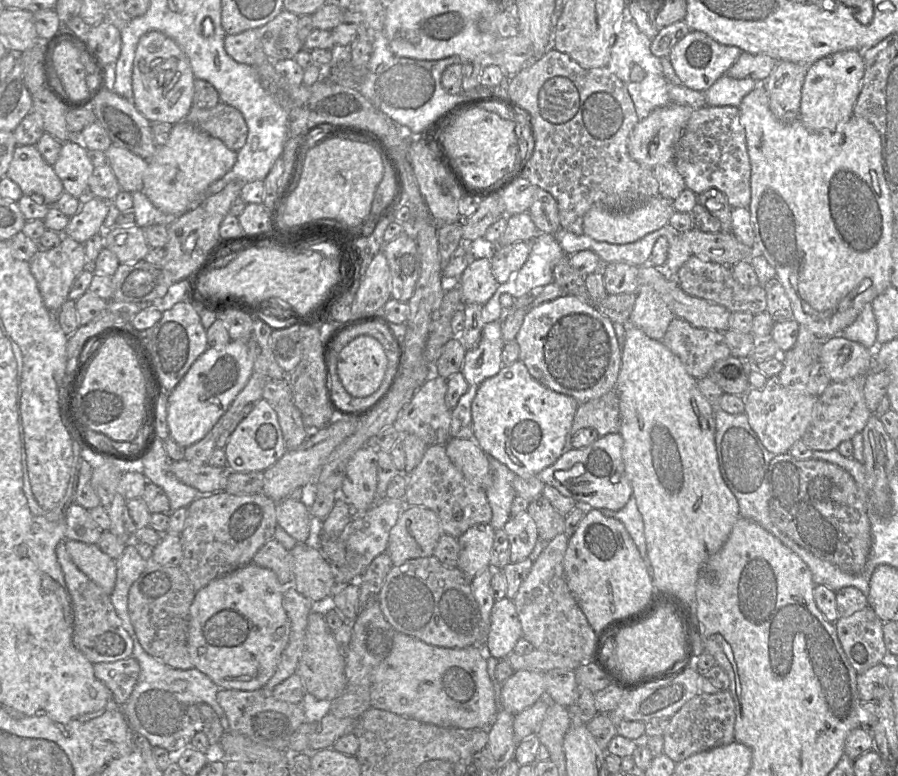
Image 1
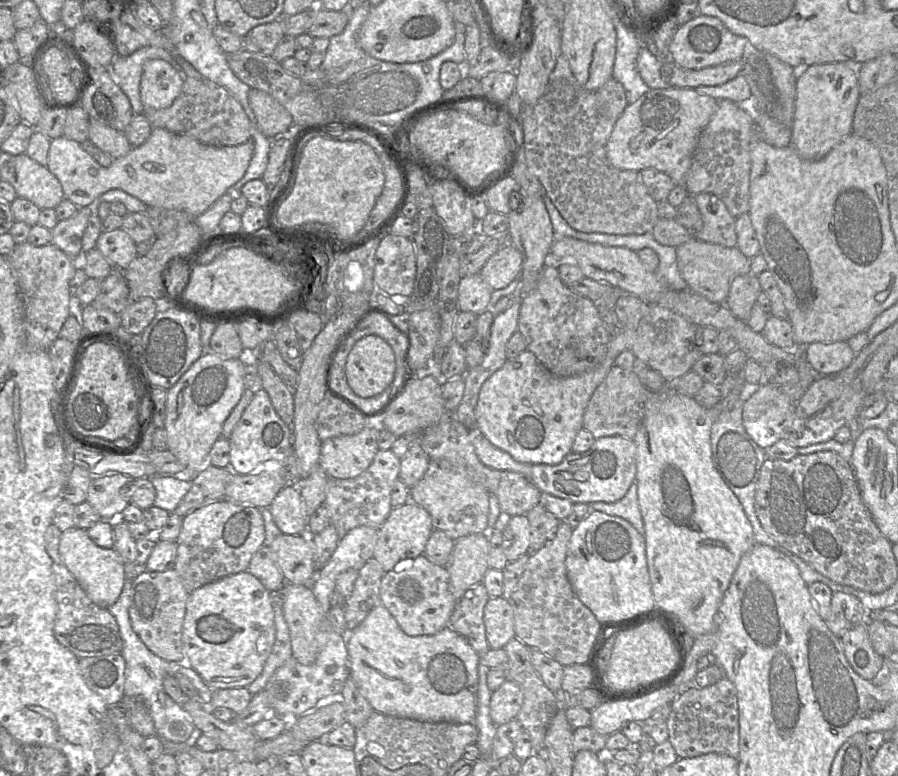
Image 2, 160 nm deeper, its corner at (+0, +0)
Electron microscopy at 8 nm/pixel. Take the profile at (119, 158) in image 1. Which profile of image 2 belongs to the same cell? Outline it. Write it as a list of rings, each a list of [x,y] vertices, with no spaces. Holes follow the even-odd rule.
[[[95,119],[89,120],[89,140],[114,159],[125,156],[132,148],[124,132],[111,129]]]

